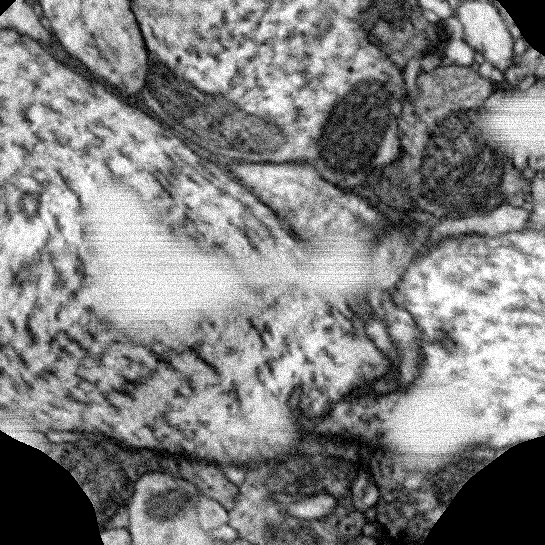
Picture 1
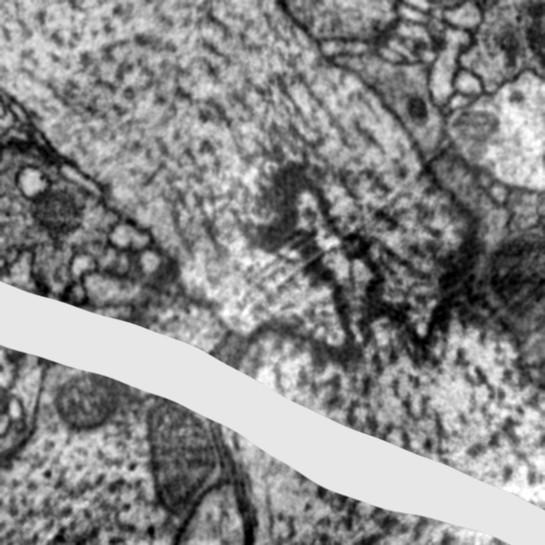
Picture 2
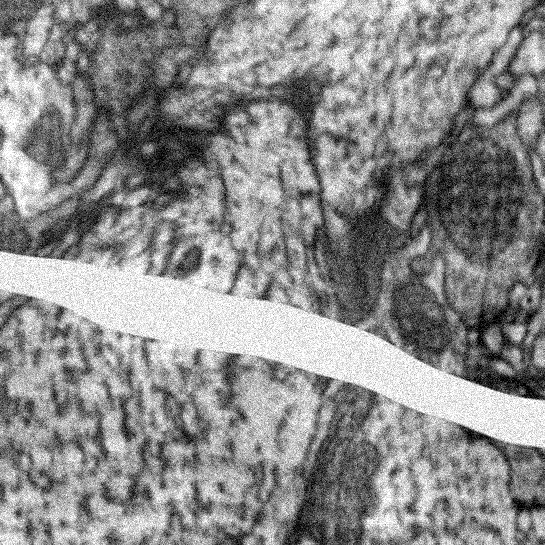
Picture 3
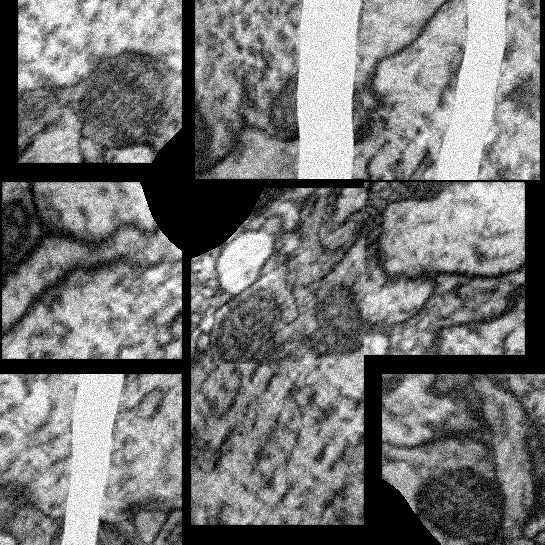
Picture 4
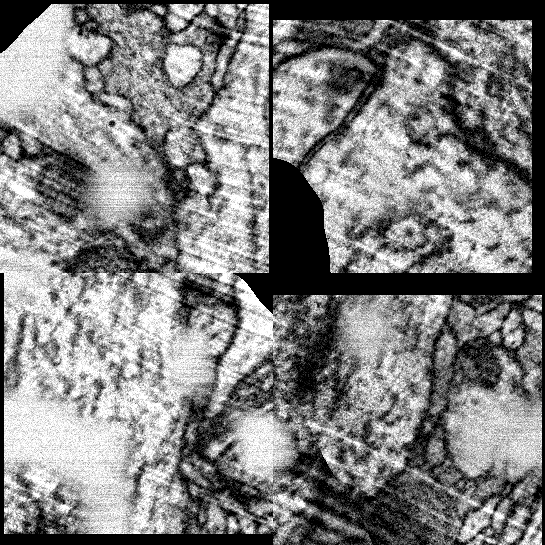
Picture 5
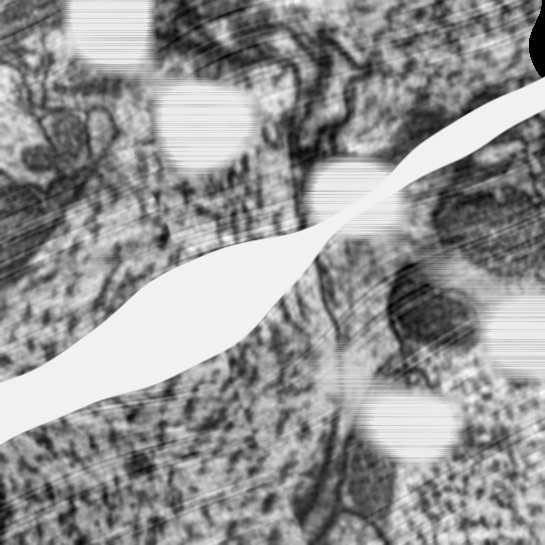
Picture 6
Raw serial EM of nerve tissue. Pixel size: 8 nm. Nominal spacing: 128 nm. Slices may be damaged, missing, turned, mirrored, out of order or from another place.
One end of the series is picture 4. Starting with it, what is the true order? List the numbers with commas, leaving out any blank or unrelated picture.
4, 6, 1, 3, 2, 5

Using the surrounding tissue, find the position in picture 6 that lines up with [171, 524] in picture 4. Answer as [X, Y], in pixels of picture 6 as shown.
[83, 128]

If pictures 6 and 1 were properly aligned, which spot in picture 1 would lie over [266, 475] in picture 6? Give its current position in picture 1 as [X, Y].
[129, 169]

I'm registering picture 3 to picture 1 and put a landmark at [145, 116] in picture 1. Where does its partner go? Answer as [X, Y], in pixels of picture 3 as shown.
[293, 515]

